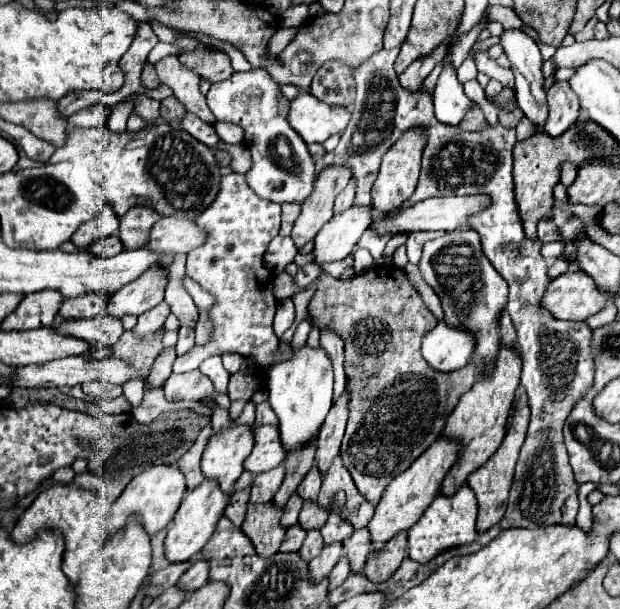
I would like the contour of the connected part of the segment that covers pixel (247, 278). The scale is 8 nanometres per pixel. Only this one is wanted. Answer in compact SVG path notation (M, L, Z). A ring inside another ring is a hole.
M230 173L230 175L222 177L216 201L208 207L208 211L204 211L200 217L196 217L196 225L202 227L204 231L208 231L208 241L202 247L192 249L188 253L186 275L190 279L194 279L202 289L206 289L206 291L216 295L216 307L212 307L214 335L212 335L212 343L208 343L204 347L196 345L190 353L186 353L182 357L176 357L172 371L174 373L194 371L194 369L200 367L200 363L204 359L208 359L212 355L222 355L224 351L252 357L254 363L258 365L258 371L266 371L268 367L272 367L276 363L292 359L292 351L288 351L288 353L278 351L278 337L272 331L272 321L274 321L274 313L276 313L276 299L272 295L274 279L270 279L272 275L264 267L266 247L278 235L278 229L280 229L280 205L276 205L272 201L266 201L266 199L260 199L248 187L244 175Z

